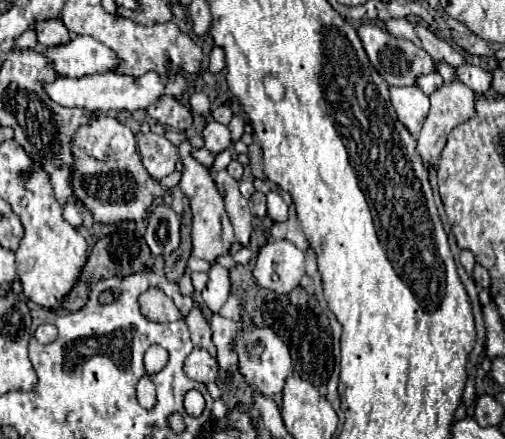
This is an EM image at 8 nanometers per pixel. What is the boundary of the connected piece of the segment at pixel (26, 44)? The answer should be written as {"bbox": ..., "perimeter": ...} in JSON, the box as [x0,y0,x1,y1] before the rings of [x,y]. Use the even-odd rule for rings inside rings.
{"bbox":[16,29,38,49],"perimeter":[[[28,29],[24,35],[20,35],[18,39],[16,39],[16,49],[34,49],[38,45],[38,41],[36,41],[36,31],[34,29]]]}

